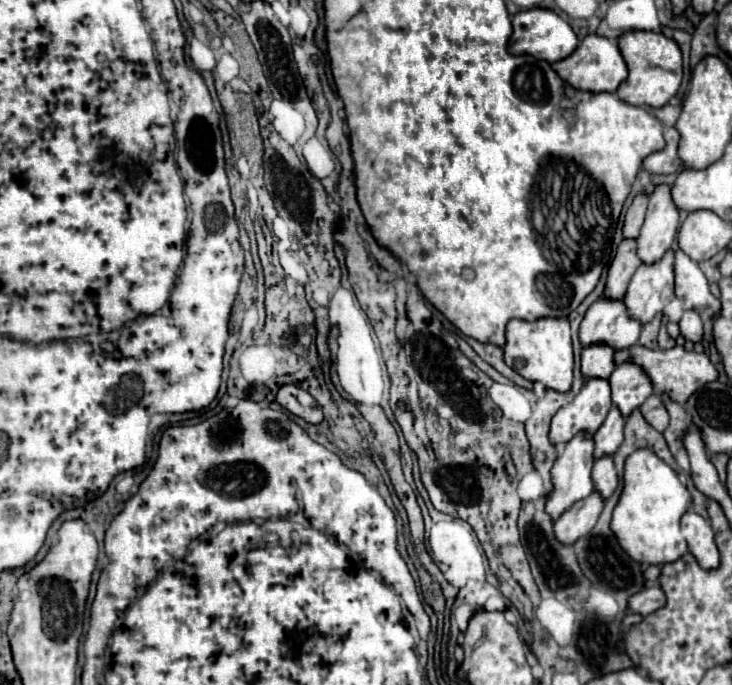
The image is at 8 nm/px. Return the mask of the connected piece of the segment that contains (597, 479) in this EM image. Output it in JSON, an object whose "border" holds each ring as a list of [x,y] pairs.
{"border":[[[612,456],[596,460],[596,464],[592,468],[592,482],[596,484],[594,490],[600,492],[602,500],[606,500],[606,498],[612,496],[612,492],[618,486],[618,476],[616,476],[616,470],[614,470]]]}

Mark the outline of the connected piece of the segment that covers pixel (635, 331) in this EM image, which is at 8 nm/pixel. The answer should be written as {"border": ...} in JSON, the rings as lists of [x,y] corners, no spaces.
{"border":[[[598,298],[584,314],[578,336],[582,348],[588,348],[588,344],[612,344],[612,348],[624,350],[638,344],[640,328],[638,320],[628,318],[622,300]]]}

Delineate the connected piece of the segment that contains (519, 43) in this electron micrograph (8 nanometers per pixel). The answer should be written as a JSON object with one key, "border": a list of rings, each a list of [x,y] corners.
{"border":[[[546,8],[520,10],[518,14],[512,16],[512,28],[514,28],[514,32],[510,36],[508,52],[514,56],[528,54],[538,60],[558,62],[558,60],[564,60],[566,56],[570,56],[578,46],[578,38],[574,34],[574,30],[570,28],[570,24],[566,20],[562,20],[556,12],[546,10]]]}

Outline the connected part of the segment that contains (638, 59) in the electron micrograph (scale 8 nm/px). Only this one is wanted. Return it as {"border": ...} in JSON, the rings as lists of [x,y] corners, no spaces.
{"border":[[[626,32],[618,38],[620,52],[628,64],[628,78],[616,90],[616,96],[632,106],[660,108],[676,96],[682,82],[682,54],[674,40],[658,32]]]}

